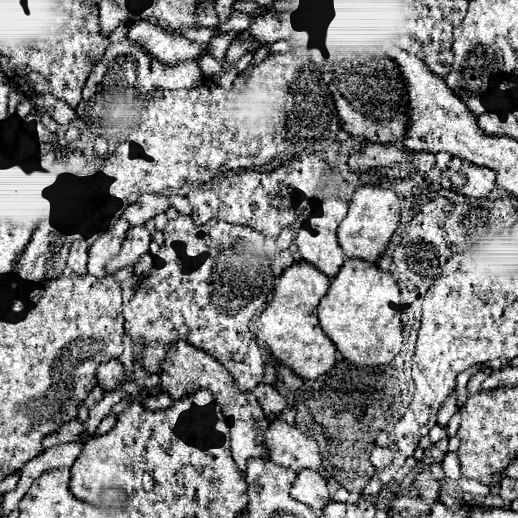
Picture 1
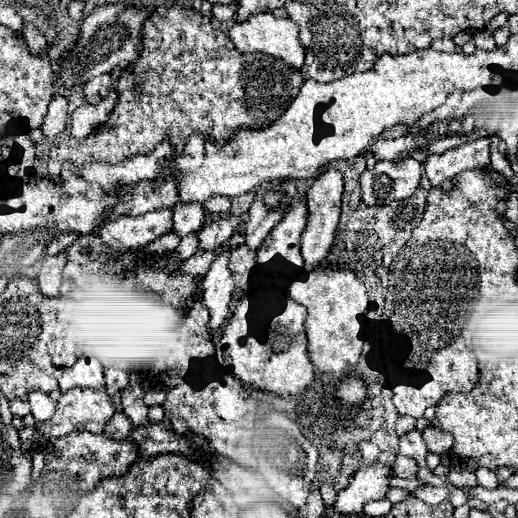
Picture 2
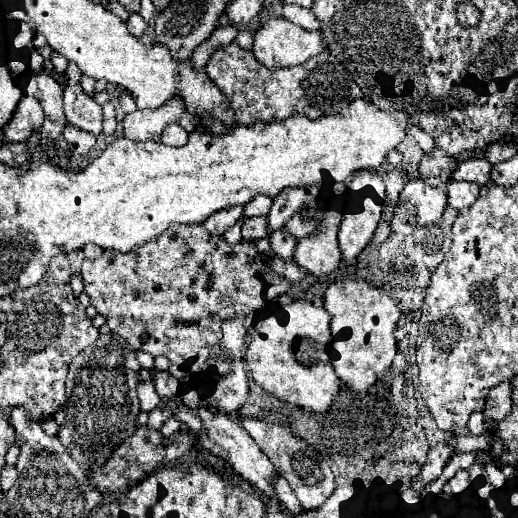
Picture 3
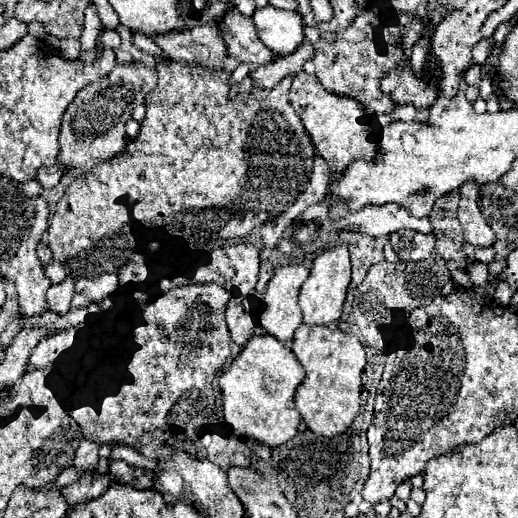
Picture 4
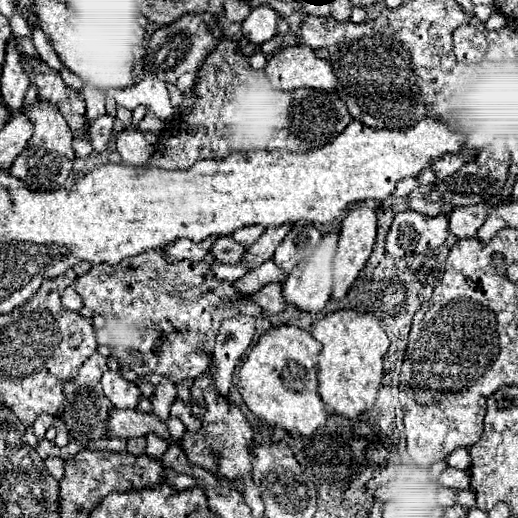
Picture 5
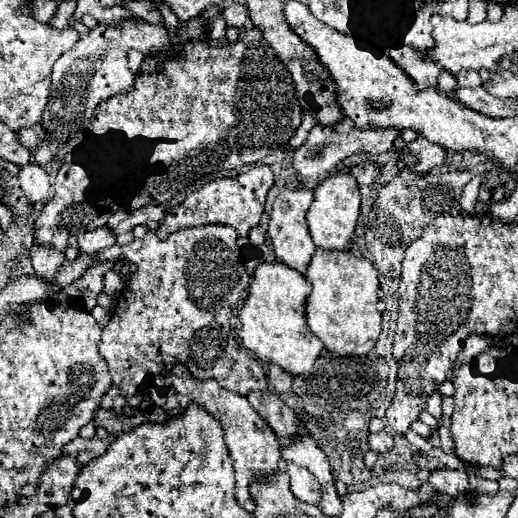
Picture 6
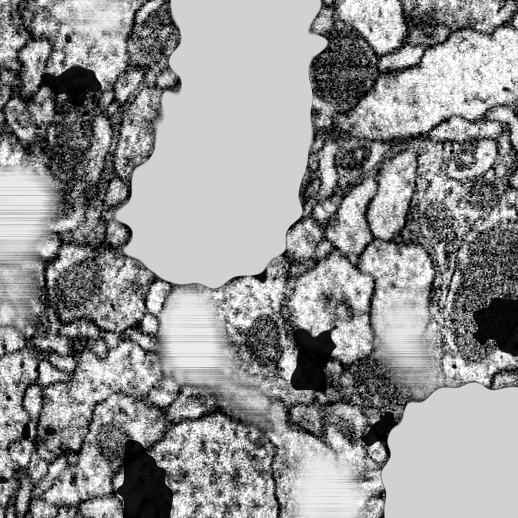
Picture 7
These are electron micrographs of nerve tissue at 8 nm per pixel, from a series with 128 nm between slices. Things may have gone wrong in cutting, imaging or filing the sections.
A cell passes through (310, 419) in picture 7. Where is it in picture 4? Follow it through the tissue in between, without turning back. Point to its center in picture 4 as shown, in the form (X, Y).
(263, 501)

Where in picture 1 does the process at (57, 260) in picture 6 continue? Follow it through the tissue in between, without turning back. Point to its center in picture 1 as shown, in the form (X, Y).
(78, 255)

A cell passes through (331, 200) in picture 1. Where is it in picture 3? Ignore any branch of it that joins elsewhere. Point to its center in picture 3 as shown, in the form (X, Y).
(319, 255)

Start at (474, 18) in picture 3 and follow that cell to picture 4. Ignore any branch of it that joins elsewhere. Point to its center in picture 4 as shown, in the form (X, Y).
(453, 42)

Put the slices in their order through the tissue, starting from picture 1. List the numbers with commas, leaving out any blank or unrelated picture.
1, 6, 4, 7, 2, 5, 3

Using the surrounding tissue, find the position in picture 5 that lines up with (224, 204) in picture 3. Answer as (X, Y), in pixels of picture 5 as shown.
(219, 227)

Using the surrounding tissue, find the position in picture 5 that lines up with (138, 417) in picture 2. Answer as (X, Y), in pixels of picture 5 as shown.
(147, 439)

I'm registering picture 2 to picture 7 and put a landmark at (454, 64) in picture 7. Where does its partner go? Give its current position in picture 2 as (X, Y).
(370, 85)

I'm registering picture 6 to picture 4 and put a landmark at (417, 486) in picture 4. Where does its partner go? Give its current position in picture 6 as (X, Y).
(444, 400)

